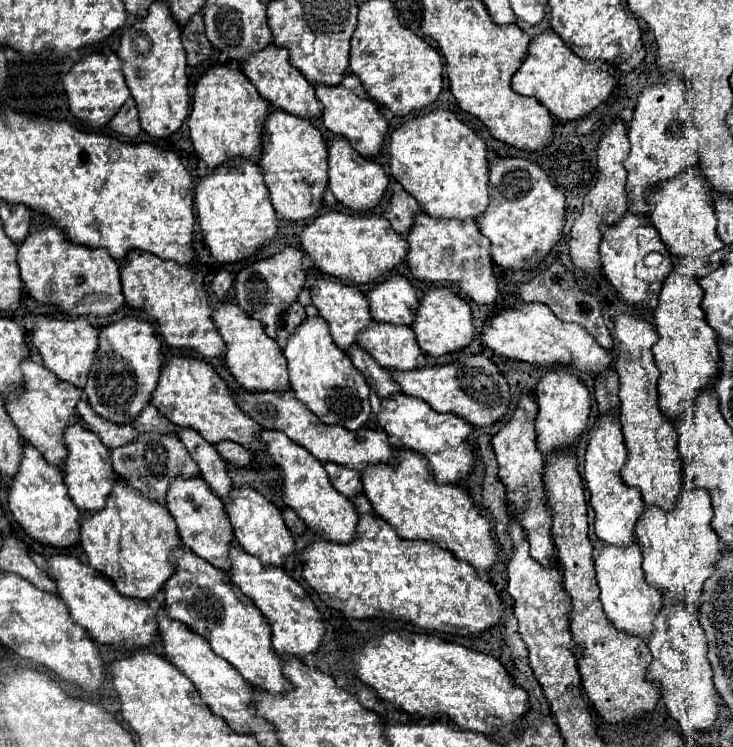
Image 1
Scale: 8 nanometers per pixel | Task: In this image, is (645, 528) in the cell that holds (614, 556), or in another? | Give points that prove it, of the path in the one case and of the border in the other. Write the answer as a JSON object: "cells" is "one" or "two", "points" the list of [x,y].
{"cells":"two","points":[[635,540],[641,545],[646,581],[663,593],[664,601]]}

